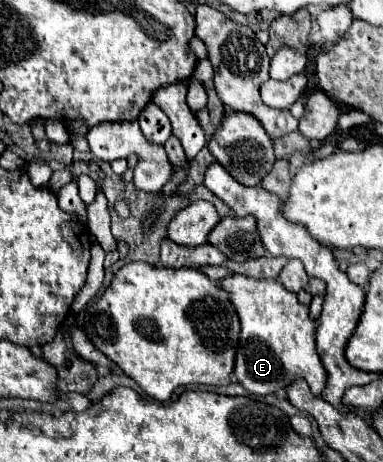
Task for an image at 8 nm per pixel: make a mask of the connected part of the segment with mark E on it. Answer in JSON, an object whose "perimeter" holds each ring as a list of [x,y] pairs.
{"perimeter":[[[232,274],[222,278],[218,288],[228,292],[242,324],[234,360],[234,376],[238,382],[250,394],[272,394],[300,376],[306,378],[312,394],[320,394],[326,384],[326,372],[316,352],[316,326],[308,316],[308,306],[302,306],[296,294],[288,292],[278,280],[254,280]]]}

